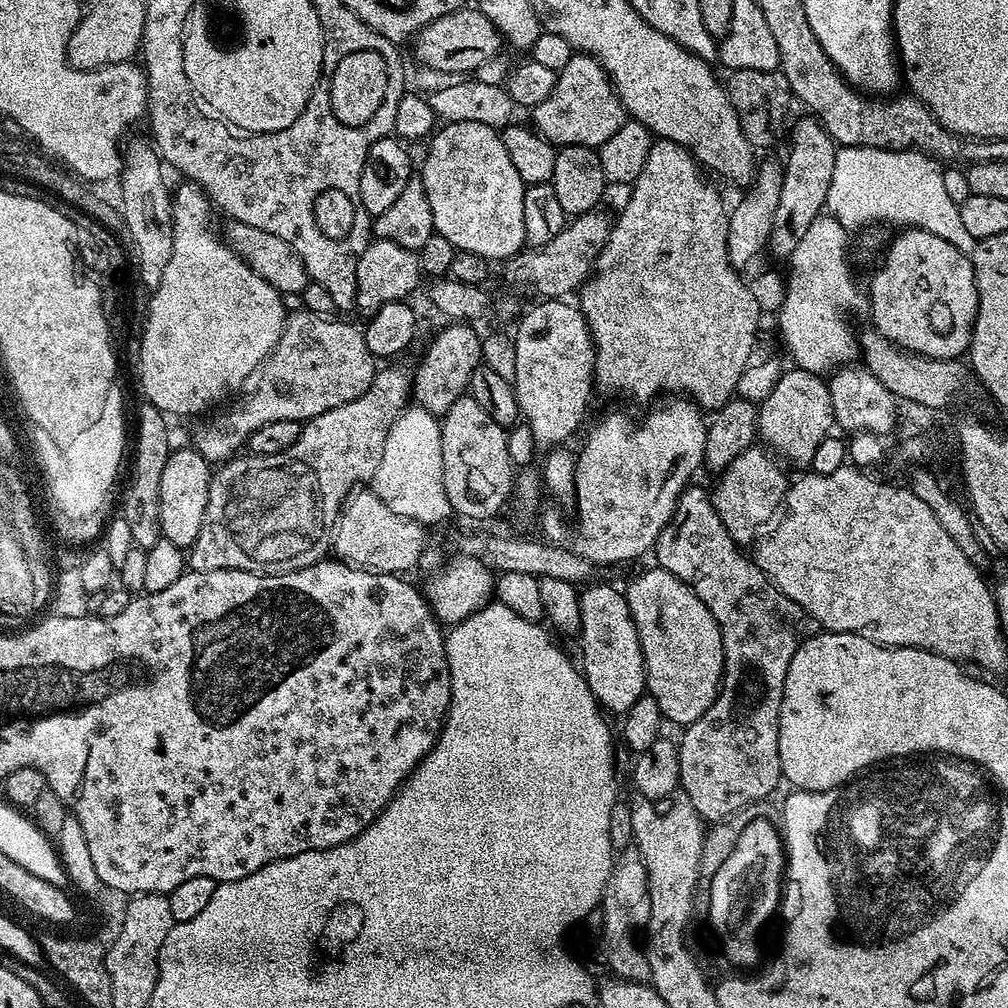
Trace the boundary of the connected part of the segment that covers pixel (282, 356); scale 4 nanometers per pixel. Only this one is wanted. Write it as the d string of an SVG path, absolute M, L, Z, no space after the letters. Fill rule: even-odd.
M303 310L289 311L282 334L272 348L272 353L264 359L264 363L256 371L250 374L242 391L227 405L228 412L217 411L212 414L217 416L209 415L204 418L209 420L199 421L201 424L192 432L191 447L209 462L227 462L247 445L250 434L254 434L254 430L259 430L269 422L283 420L307 422L318 414L326 414L326 410L334 410L338 406L346 406L346 402L354 402L358 394L366 394L372 379L376 377L378 360L370 354L370 350L366 350L363 331L359 327L355 328L354 325L347 324L344 320L347 319L319 316Z

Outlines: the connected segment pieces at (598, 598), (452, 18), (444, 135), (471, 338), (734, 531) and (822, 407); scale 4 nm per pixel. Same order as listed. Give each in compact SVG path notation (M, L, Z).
M596 583L583 587L580 592L580 668L597 703L609 713L622 714L645 693L643 652L625 593L620 588Z
M462 6L456 12L446 14L434 22L427 24L422 31L416 33L415 59L434 70L461 72L469 74L483 66L487 60L492 60L502 49L500 31L475 6Z
M481 122L445 123L430 143L432 149L425 154L424 165L419 165L418 175L426 186L435 231L461 252L473 252L489 262L511 260L525 247L522 198L526 185L510 163L500 132Z
M452 322L447 325L428 344L420 365L414 368L412 377L412 396L415 403L425 408L431 416L443 418L458 402L458 398L468 392L468 383L472 371L481 367L484 355L482 346L484 341L481 333L476 333L471 323Z
M753 446L738 454L738 458L734 458L734 462L730 462L730 466L726 466L723 472L719 473L717 480L720 481L717 482L716 489L711 489L710 492L712 505L737 545L751 545L756 527L766 523L768 519L771 521L783 505L790 476L780 469L779 463L781 464L781 461L767 447Z
M795 366L784 370L769 396L759 402L756 417L759 439L785 461L804 466L811 465L814 450L818 450L819 444L830 435L835 422L825 377Z

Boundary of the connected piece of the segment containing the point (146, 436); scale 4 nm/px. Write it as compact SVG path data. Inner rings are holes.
M141 403L136 416L136 453L132 456L132 477L124 488L124 510L122 516L129 526L133 545L147 550L154 542L162 539L160 534L160 491L162 470L166 470L168 453L168 424L165 413L159 412L153 404Z

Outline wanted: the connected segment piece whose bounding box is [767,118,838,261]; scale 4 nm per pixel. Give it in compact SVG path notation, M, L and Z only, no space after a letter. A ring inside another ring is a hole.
M815 118L800 120L791 125L792 145L788 148L788 157L783 157L784 177L782 178L782 194L778 194L778 210L774 210L772 229L768 235L767 251L773 252L778 259L787 261L798 250L798 242L802 242L802 234L810 230L810 222L814 222L825 211L827 190L830 178L833 177L835 154L838 145L832 135L824 129L824 125Z

